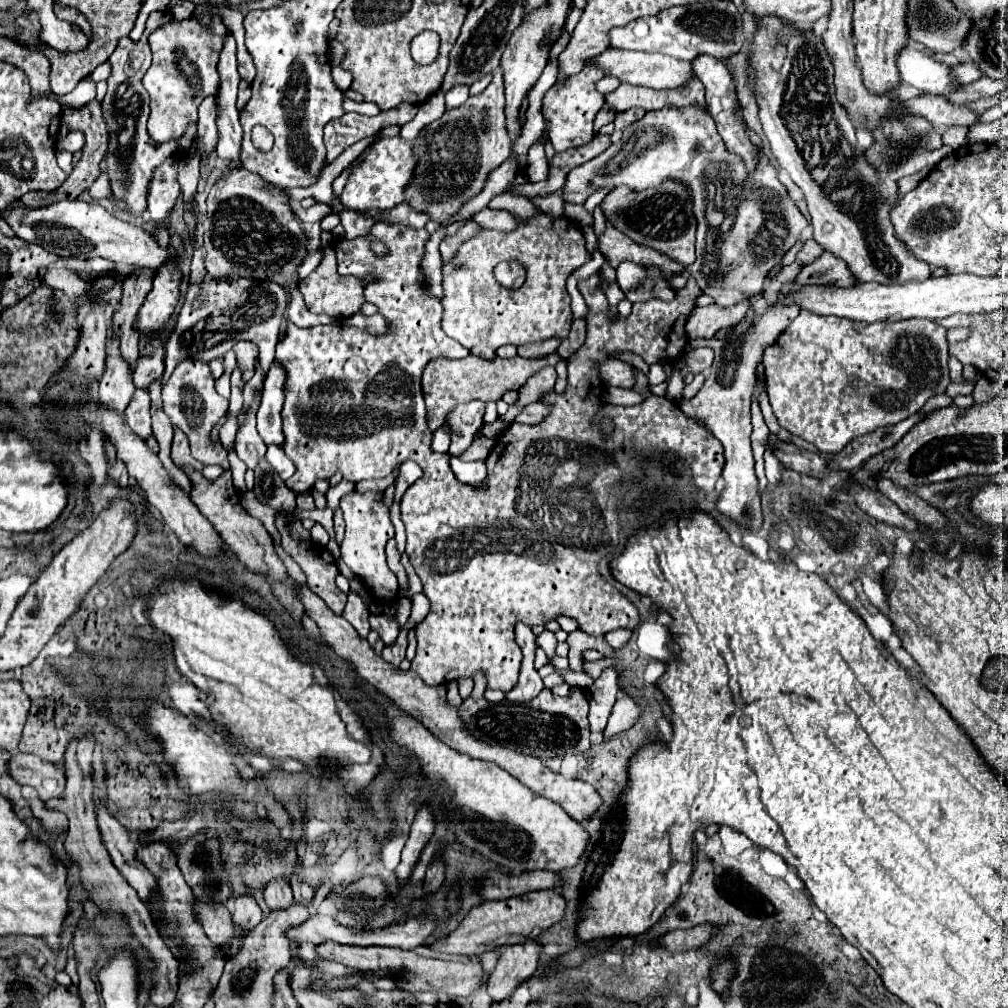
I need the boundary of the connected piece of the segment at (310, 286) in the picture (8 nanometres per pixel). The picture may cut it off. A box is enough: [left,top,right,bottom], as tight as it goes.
[298,246,365,316]

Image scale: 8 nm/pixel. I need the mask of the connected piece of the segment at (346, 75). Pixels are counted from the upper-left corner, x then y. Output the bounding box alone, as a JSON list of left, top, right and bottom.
[331,66,352,90]

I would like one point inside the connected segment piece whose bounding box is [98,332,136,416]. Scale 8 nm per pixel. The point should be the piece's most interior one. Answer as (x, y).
(116, 387)

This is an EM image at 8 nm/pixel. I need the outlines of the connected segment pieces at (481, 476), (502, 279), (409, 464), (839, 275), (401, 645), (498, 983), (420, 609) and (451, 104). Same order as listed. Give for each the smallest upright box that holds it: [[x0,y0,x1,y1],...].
[[450,456,486,484],[494,262,526,289],[394,460,422,500],[796,252,856,288],[382,642,408,666],[486,940,542,1004],[402,593,430,632],[446,86,470,108]]

